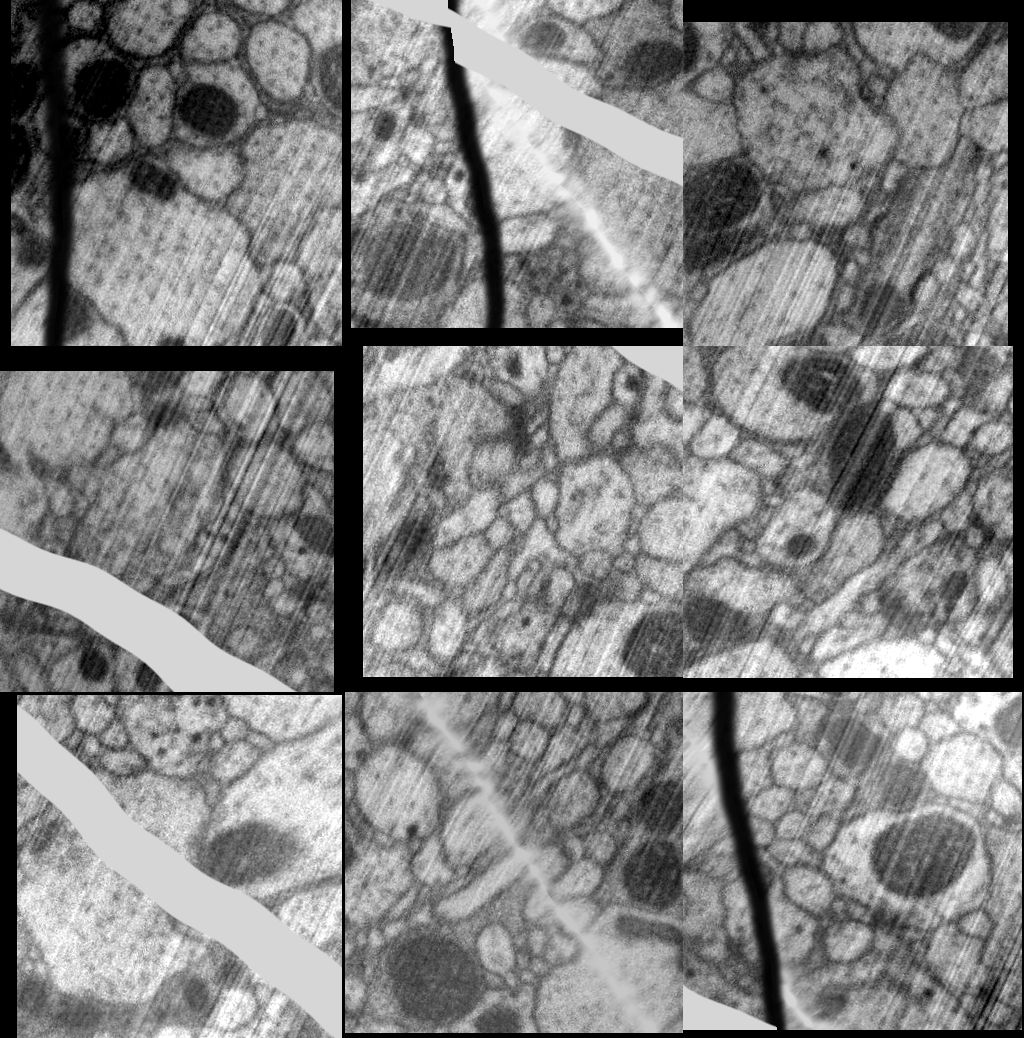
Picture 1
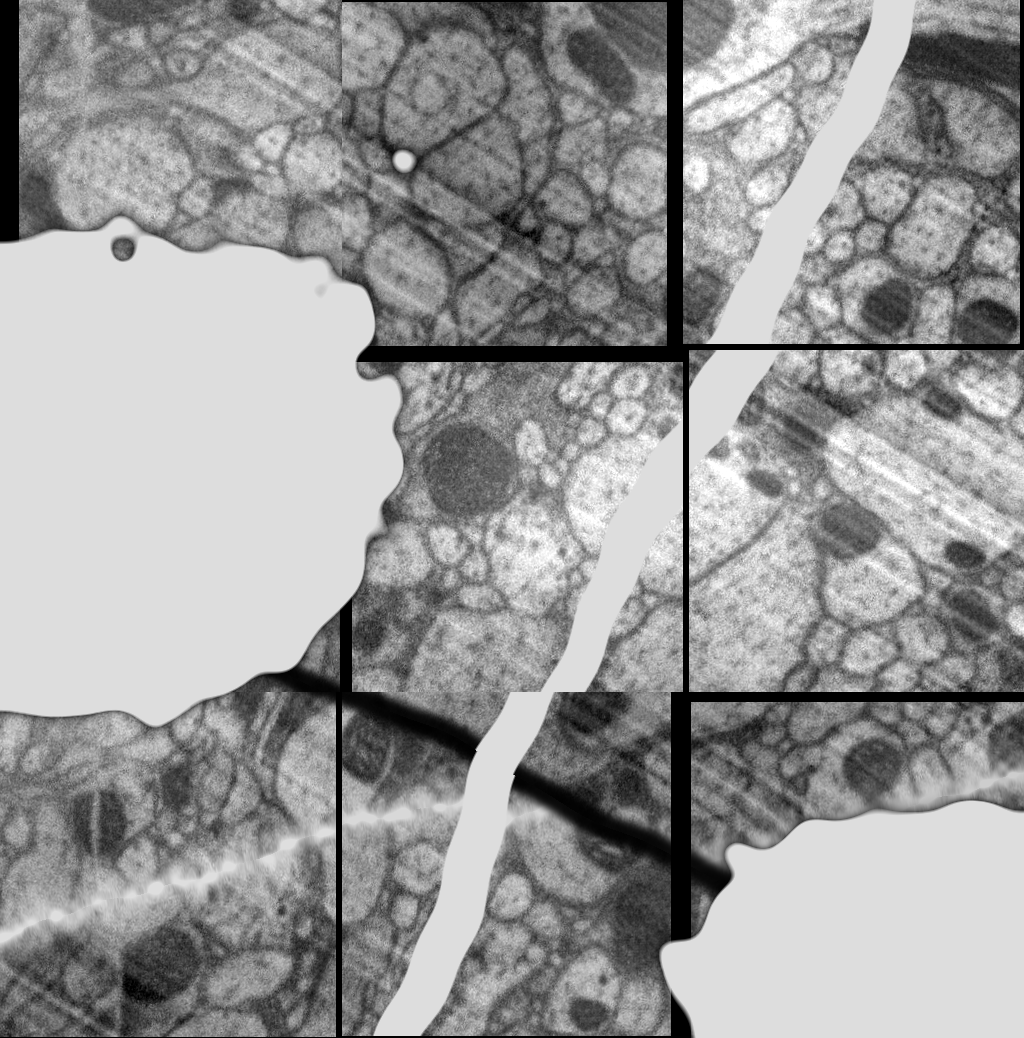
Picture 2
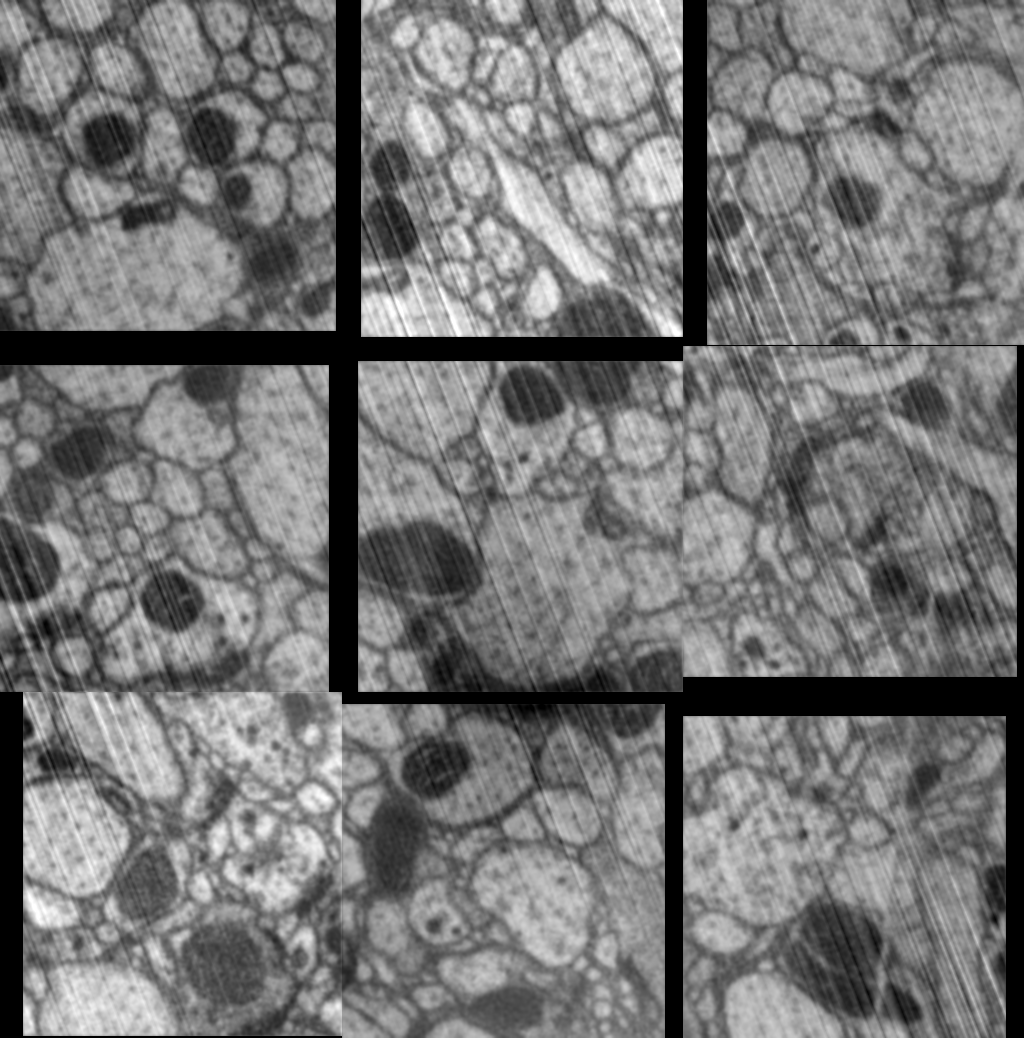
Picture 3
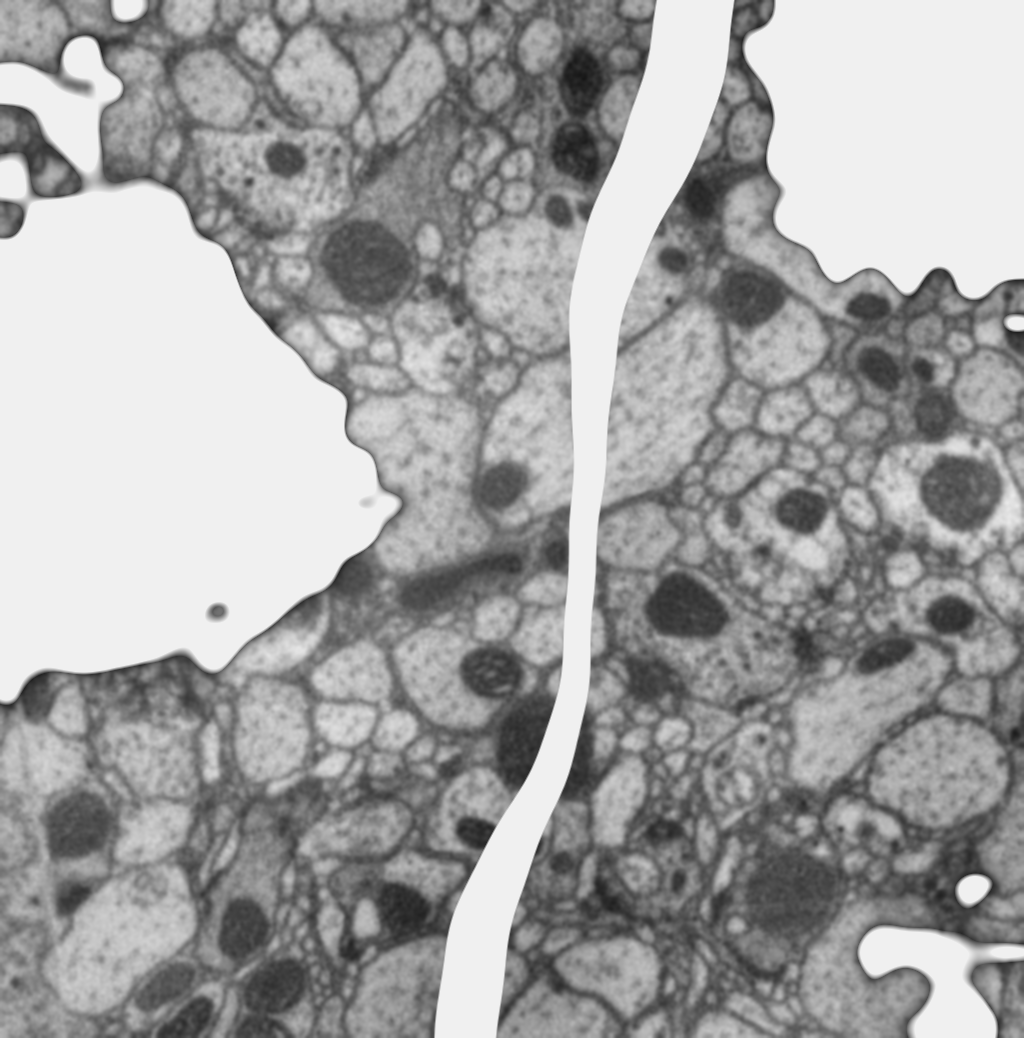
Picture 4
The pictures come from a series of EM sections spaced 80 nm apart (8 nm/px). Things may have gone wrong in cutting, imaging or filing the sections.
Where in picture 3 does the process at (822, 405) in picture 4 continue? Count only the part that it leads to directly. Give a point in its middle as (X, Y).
(128, 483)

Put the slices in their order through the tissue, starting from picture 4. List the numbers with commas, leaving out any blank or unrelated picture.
4, 2, 1, 3

